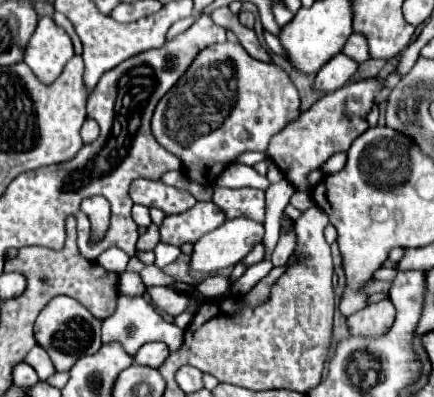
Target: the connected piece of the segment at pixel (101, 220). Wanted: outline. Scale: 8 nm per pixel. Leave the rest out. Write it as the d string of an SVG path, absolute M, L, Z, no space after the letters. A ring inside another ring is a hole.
M93 196L93 198L87 198L83 204L81 204L81 210L89 216L91 220L91 232L93 232L93 240L99 242L103 240L107 228L109 228L109 216L111 216L111 210L109 210L109 202L103 198L103 196Z

